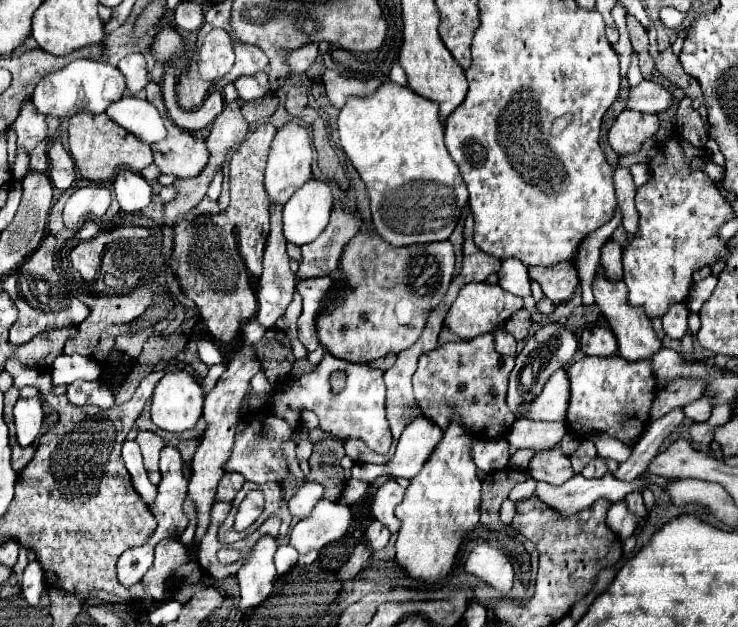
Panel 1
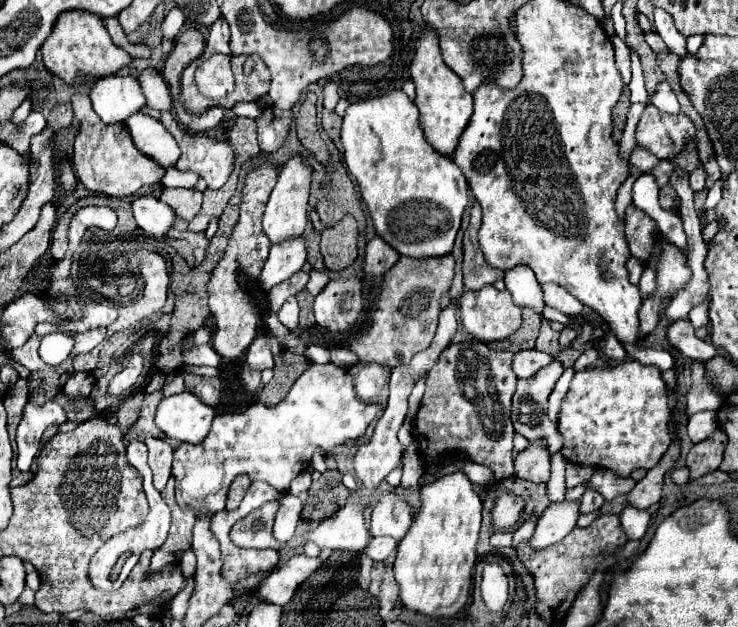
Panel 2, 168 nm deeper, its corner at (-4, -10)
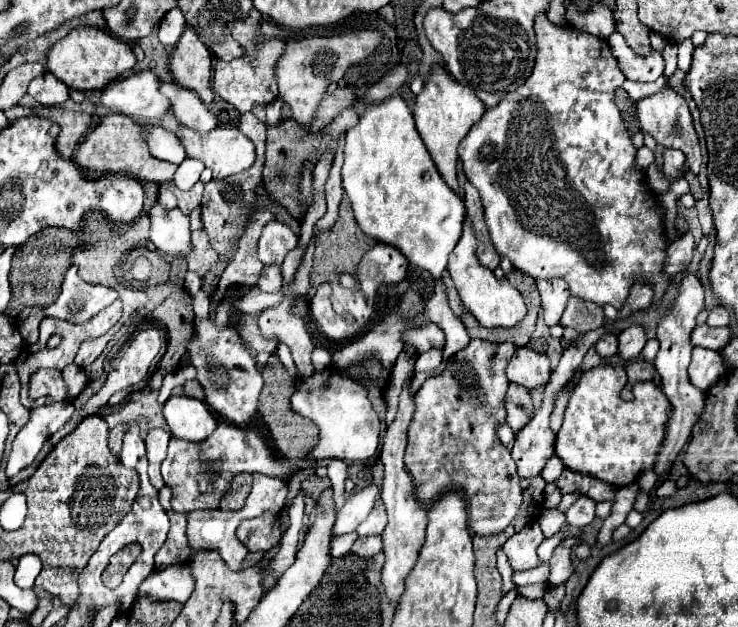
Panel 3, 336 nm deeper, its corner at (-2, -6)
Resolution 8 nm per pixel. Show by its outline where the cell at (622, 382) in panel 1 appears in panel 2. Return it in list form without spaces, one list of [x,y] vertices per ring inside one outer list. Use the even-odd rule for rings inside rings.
[[[625,360],[617,366],[605,368],[585,368],[575,374],[571,380],[569,392],[563,398],[561,414],[559,414],[559,432],[563,434],[563,456],[575,464],[599,466],[617,472],[619,476],[629,476],[637,468],[653,468],[659,464],[663,452],[671,444],[671,436],[667,432],[669,422],[669,398],[667,386],[661,378],[661,370],[657,366],[643,366],[637,360]]]

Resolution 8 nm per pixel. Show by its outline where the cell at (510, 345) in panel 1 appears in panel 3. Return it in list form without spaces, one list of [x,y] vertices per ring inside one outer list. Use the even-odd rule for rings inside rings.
[[[517,348],[507,366],[509,382],[523,386],[529,392],[543,388],[549,382],[549,376],[551,376],[549,358],[529,348]]]

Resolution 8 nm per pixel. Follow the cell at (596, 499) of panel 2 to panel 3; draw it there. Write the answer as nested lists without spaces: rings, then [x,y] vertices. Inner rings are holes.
[[[579,496],[575,504],[565,512],[565,518],[571,526],[577,526],[577,528],[591,524],[595,518],[595,502],[587,496]]]

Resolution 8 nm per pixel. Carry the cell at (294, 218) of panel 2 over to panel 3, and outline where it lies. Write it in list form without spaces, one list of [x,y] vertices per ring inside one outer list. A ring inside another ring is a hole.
[[[273,220],[263,228],[257,254],[259,254],[259,260],[267,266],[271,266],[271,264],[281,266],[285,254],[295,246],[297,246],[295,232],[287,224]]]

